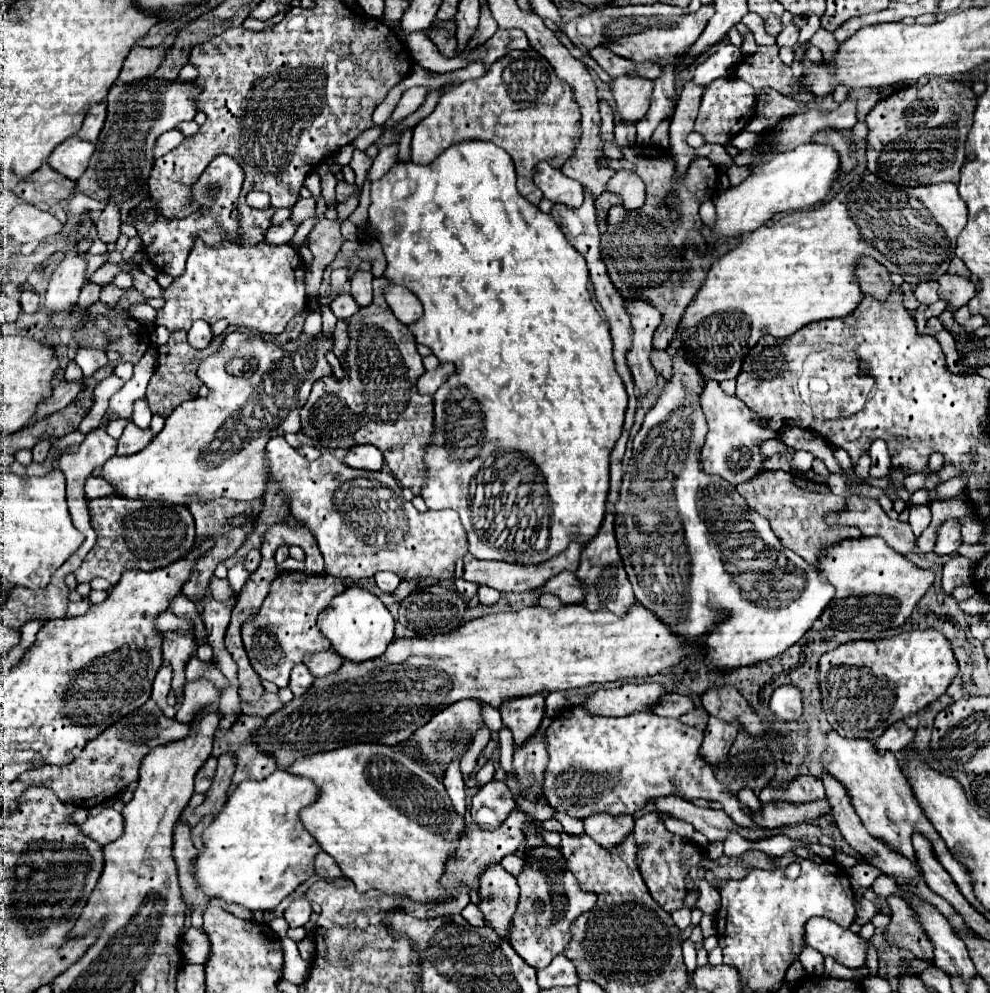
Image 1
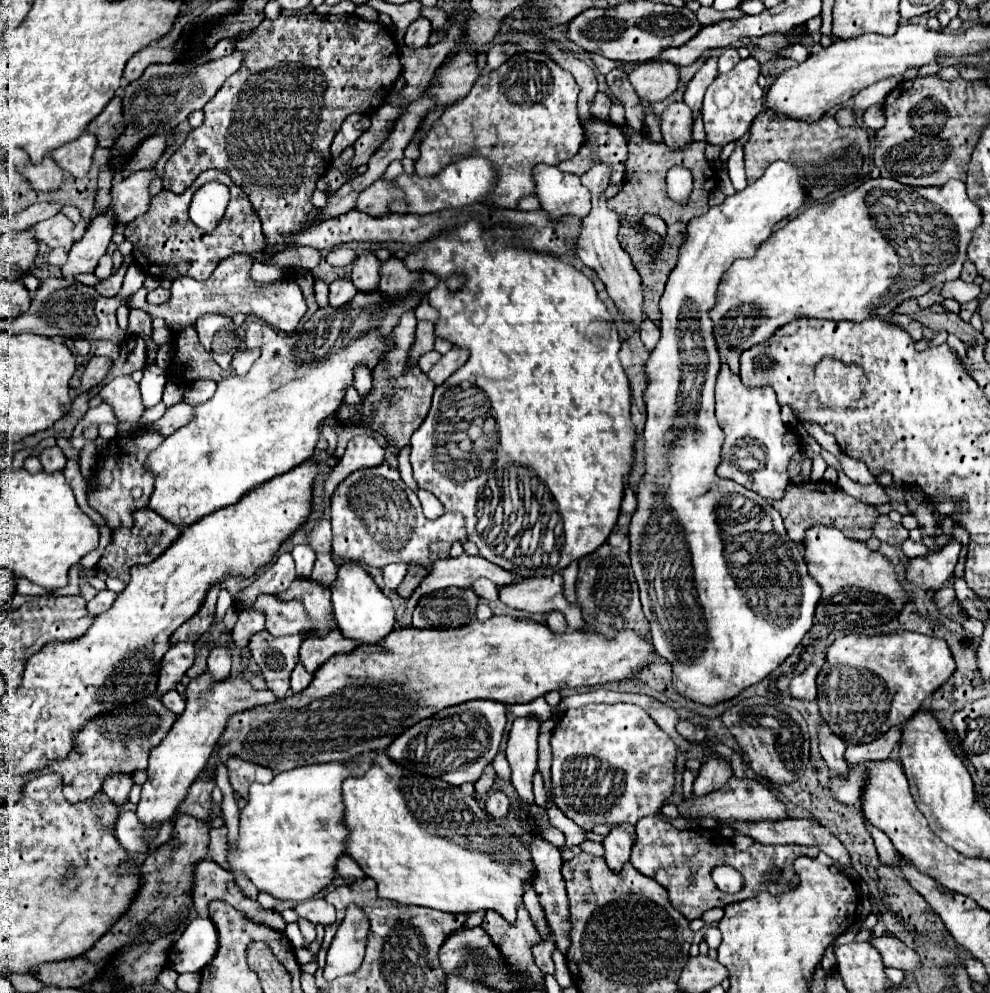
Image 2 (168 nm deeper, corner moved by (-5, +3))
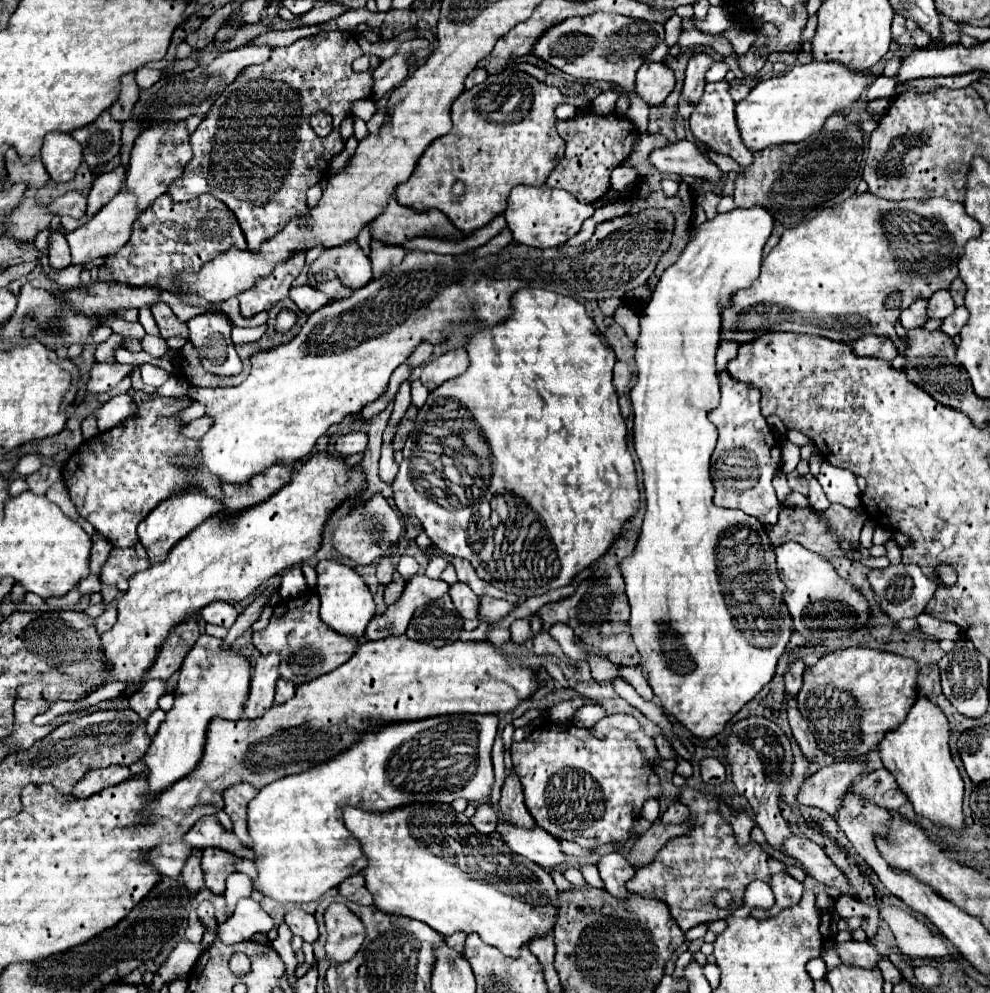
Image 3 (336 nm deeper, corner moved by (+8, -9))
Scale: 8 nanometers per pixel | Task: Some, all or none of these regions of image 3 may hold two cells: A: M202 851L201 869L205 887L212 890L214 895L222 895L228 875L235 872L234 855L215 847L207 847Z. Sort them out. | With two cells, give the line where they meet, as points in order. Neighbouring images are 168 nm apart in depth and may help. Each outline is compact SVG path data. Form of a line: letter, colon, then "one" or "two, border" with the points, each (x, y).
A: one

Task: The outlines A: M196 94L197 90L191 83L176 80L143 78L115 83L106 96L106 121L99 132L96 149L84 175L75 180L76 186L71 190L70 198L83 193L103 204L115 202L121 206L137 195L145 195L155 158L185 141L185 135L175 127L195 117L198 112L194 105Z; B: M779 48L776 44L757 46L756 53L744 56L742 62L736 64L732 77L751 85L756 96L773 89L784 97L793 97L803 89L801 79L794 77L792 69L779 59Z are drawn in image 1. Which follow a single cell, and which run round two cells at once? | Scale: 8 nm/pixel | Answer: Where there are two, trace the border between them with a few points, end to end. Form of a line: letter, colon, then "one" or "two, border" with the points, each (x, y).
A: two, border (175, 129), (166, 130), (156, 140), (153, 147), (153, 154), (156, 157)
B: one

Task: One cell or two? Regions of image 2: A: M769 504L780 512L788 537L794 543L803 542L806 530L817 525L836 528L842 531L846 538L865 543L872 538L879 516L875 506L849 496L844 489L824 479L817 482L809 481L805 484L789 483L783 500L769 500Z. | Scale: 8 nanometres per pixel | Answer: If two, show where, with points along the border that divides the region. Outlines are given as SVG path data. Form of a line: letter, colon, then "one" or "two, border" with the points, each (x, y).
A: one

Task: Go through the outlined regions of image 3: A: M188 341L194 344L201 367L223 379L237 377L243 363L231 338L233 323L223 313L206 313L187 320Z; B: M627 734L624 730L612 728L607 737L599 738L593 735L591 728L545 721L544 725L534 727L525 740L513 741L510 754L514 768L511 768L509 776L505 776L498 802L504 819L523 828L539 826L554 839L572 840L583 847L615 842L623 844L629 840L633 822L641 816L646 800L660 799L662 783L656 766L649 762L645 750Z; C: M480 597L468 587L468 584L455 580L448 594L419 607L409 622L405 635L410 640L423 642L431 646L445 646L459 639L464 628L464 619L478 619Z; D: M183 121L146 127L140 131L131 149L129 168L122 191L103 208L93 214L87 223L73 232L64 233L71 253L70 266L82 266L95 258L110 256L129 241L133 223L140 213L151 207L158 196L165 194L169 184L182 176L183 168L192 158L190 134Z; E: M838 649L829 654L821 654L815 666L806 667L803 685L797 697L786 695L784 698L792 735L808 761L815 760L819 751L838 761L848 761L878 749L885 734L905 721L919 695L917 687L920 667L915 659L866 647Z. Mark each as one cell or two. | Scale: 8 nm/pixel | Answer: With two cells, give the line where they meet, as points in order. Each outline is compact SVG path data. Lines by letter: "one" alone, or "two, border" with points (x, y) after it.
A: one
B: two, border (513, 769), (519, 777), (524, 804), (536, 825)
C: two, border (447, 595), (450, 597), (455, 610), (464, 618)
D: two, border (123, 190), (127, 191), (135, 199), (135, 207), (140, 212)
E: two, border (796, 697), (797, 708), (807, 722), (819, 750)

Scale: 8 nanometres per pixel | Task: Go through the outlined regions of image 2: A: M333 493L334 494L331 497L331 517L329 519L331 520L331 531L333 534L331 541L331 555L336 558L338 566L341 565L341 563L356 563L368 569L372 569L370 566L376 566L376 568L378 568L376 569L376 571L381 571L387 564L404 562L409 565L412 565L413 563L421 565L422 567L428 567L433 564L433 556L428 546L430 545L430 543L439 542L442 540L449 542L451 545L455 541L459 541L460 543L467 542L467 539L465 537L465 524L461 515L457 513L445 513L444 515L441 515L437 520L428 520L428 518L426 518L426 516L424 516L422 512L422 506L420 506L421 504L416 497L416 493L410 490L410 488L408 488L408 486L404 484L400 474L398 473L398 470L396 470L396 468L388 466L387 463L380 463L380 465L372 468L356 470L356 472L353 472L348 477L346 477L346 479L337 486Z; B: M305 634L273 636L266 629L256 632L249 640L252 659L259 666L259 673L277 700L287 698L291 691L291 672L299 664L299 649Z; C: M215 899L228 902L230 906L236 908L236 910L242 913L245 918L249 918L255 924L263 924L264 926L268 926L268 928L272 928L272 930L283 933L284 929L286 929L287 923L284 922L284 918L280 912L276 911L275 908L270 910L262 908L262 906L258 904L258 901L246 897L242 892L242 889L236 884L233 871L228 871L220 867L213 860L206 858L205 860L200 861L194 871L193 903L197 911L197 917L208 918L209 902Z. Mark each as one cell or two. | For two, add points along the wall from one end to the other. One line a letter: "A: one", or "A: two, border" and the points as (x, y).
A: one
B: one
C: one

